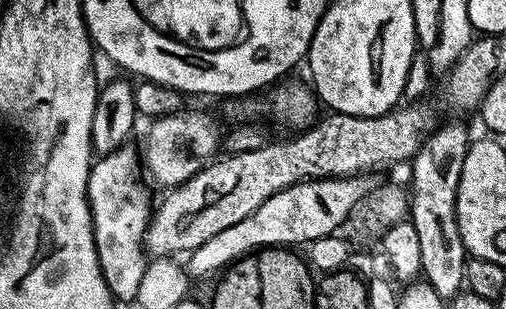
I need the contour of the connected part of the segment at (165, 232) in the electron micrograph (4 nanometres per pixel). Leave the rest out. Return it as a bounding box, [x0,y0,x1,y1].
[145,106,436,258]

